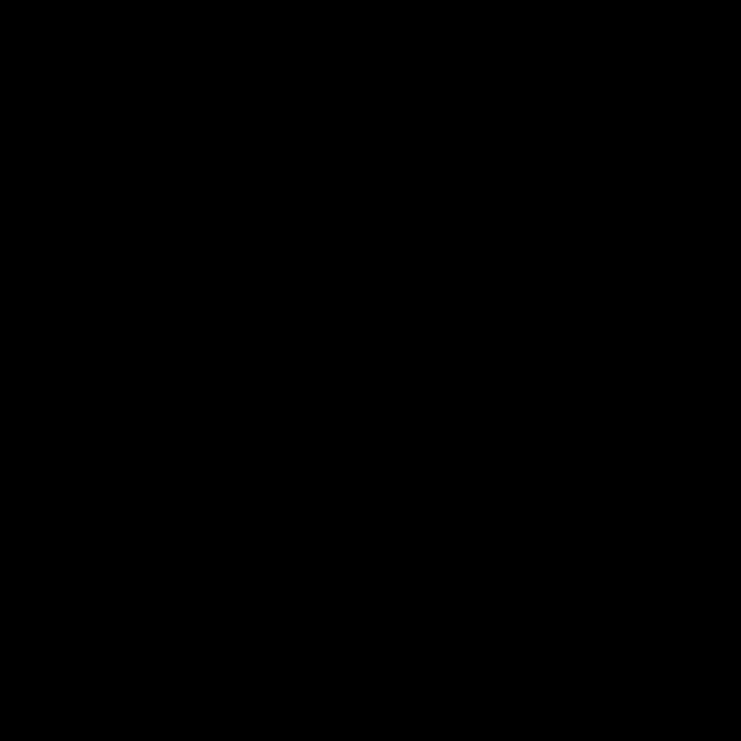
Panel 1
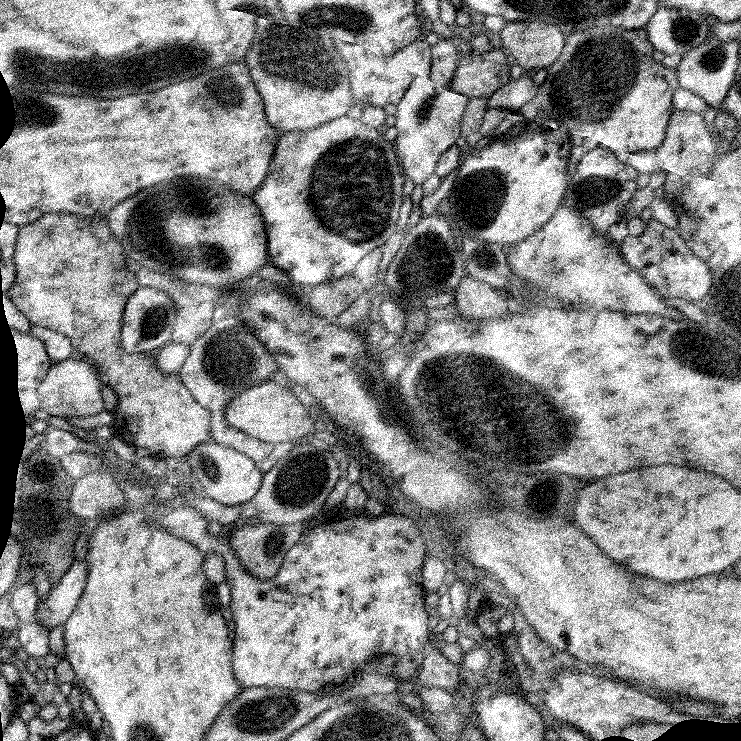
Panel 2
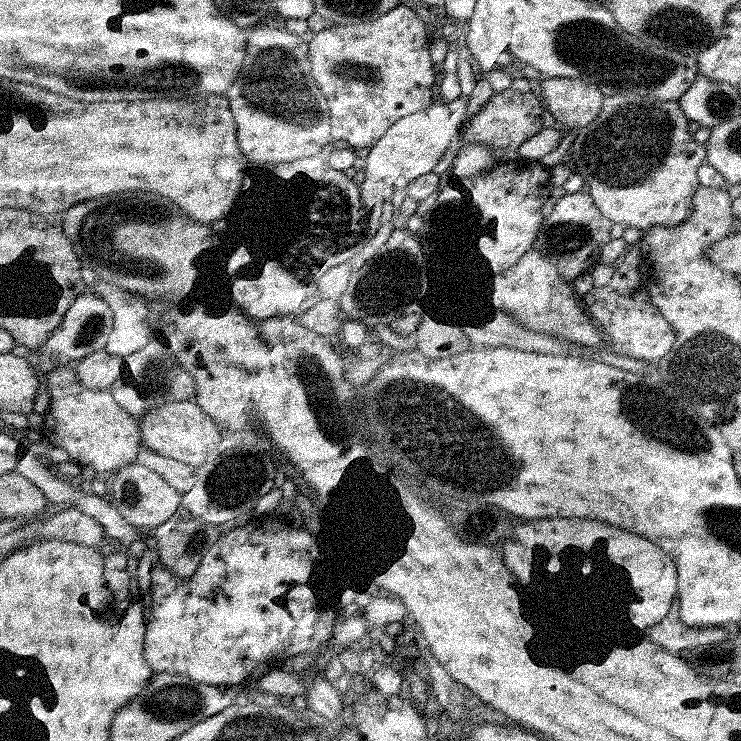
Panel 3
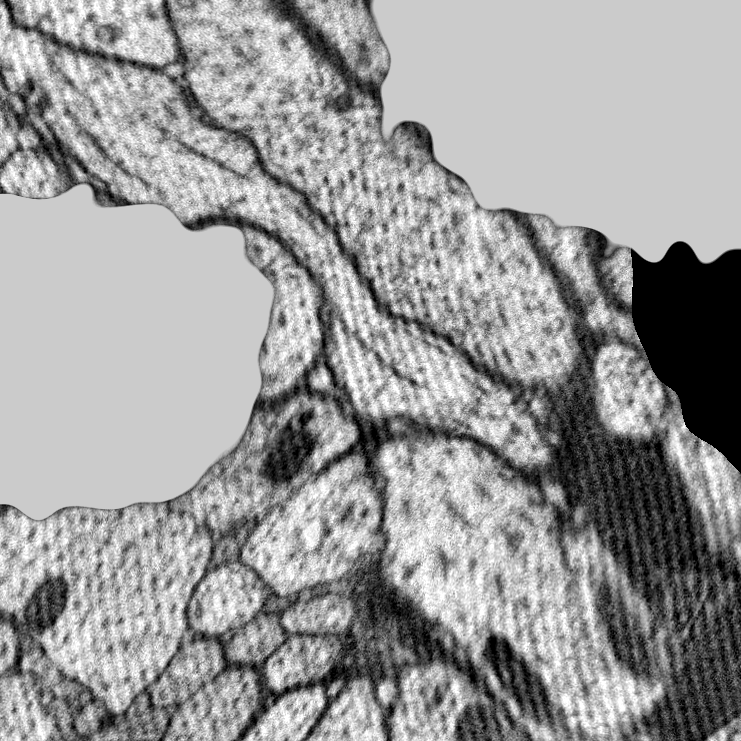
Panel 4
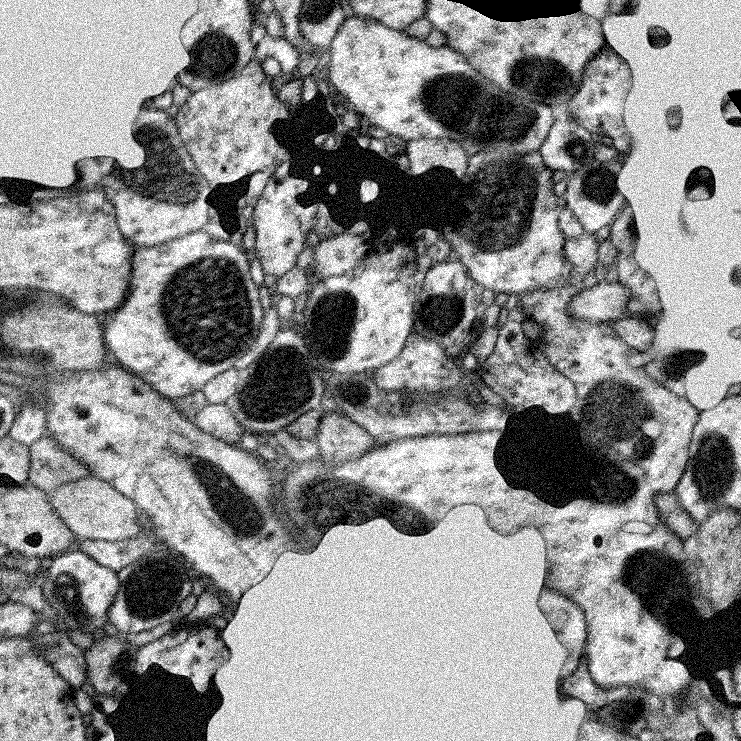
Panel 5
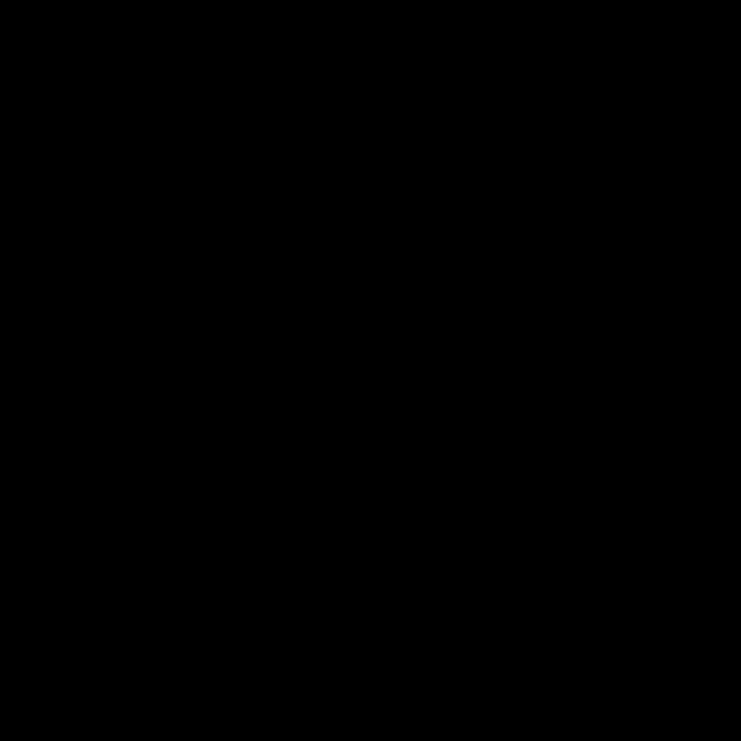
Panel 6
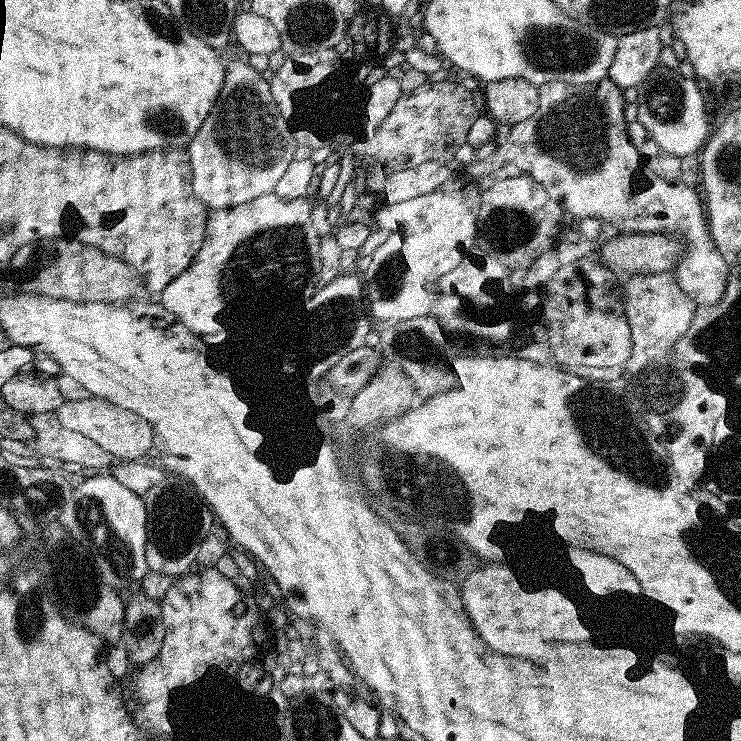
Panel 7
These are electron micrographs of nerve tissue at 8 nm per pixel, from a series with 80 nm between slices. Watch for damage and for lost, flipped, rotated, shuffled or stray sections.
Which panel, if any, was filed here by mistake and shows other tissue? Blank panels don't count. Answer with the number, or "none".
4

